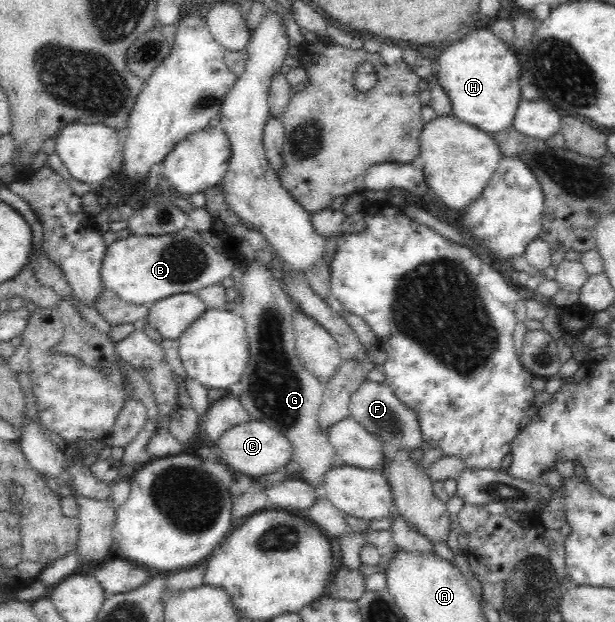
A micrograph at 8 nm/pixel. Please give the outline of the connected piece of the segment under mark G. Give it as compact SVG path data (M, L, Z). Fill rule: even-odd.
M258 262L246 266L241 290L242 301L238 311L246 323L250 359L241 378L243 392L238 398L249 413L250 419L270 425L291 441L294 447L291 464L291 469L295 469L294 477L317 491L317 498L308 508L307 516L318 524L329 540L340 544L343 537L356 533L345 520L345 515L331 504L321 489L324 474L334 466L336 452L318 419L324 386L317 377L307 371L296 353L293 325L296 305L290 296L283 292L281 282L275 280L271 271Z

